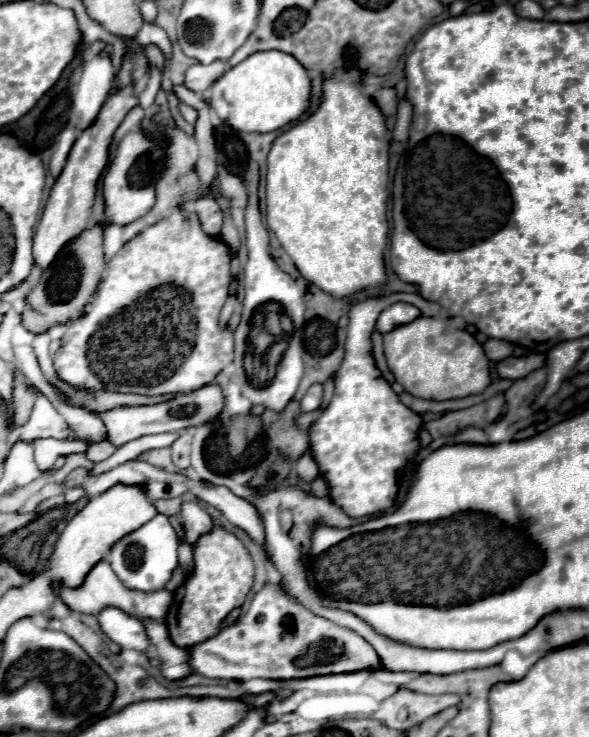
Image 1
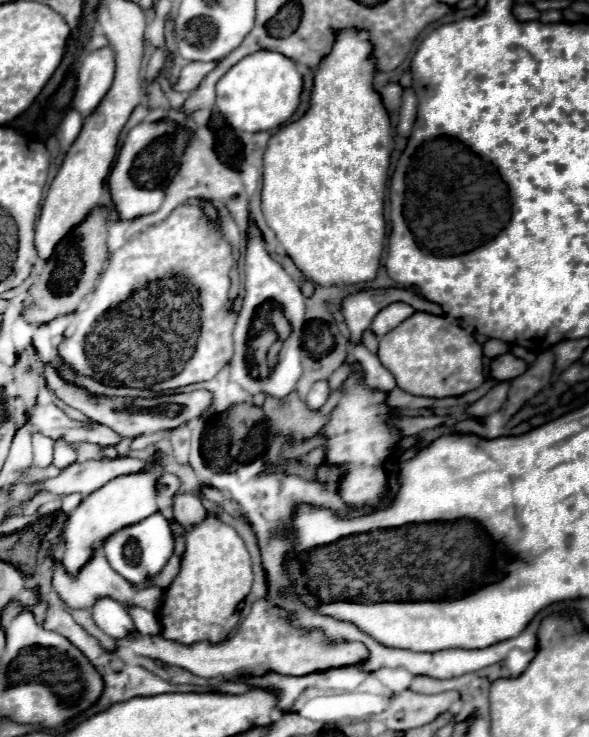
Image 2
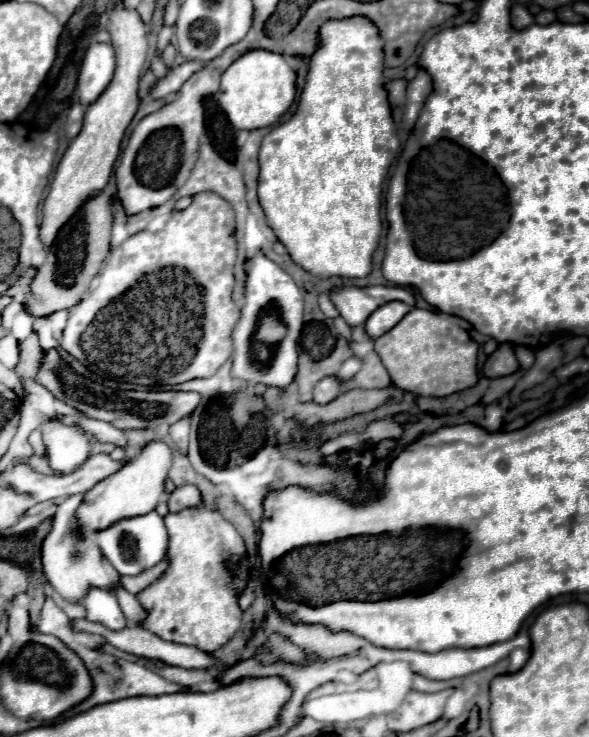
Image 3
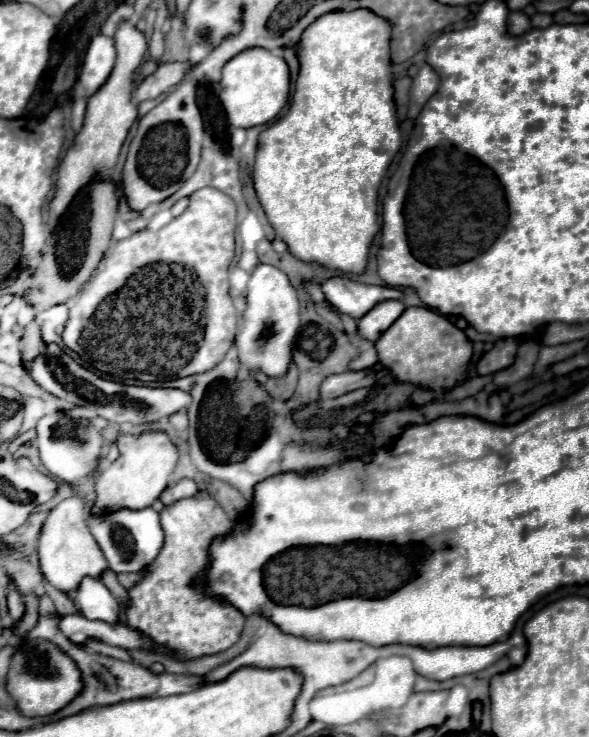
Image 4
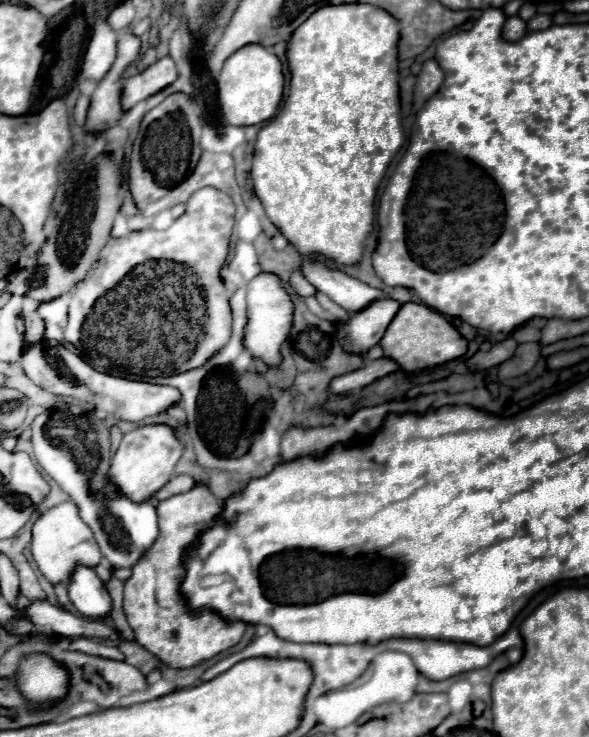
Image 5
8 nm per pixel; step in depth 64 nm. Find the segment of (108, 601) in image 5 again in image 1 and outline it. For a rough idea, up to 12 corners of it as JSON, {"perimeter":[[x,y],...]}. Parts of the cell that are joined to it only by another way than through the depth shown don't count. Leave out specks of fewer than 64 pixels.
{"perimeter":[[118,608],[98,614],[102,632],[116,644],[148,652],[144,624]]}

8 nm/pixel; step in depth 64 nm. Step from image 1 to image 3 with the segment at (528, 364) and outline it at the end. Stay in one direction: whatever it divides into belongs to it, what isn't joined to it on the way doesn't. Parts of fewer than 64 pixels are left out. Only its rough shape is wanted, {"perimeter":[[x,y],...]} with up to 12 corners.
{"perimeter":[[512,344],[488,356],[486,378],[510,376],[520,370]]}

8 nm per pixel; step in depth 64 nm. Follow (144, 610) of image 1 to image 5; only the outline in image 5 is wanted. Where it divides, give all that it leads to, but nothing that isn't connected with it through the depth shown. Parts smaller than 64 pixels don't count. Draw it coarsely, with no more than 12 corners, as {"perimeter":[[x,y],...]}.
{"perimeter":[[72,500],[34,522],[32,556],[52,584],[102,552]]}

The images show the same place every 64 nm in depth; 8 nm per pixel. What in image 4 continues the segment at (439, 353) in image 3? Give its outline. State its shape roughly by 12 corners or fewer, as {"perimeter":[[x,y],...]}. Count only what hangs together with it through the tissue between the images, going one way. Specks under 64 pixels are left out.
{"perimeter":[[420,306],[376,342],[404,384],[444,392],[466,382],[472,342]]}

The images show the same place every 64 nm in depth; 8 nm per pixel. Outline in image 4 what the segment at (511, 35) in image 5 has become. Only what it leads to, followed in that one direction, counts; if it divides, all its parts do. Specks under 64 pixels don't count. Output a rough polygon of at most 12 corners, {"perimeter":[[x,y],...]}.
{"perimeter":[[520,10],[510,12],[510,34],[528,32],[530,18]]}

